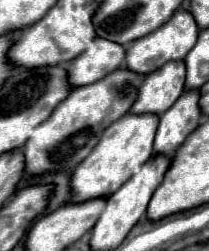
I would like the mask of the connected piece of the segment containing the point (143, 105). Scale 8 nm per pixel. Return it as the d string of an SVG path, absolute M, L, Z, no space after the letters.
M174 60L144 76L130 112L132 114L156 114L162 116L184 92L184 62Z

